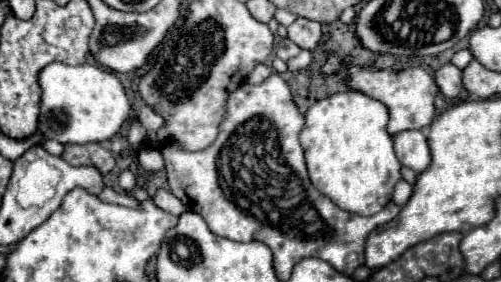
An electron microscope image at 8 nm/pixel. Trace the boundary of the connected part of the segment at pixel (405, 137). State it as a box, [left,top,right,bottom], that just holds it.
[393,130,431,172]

